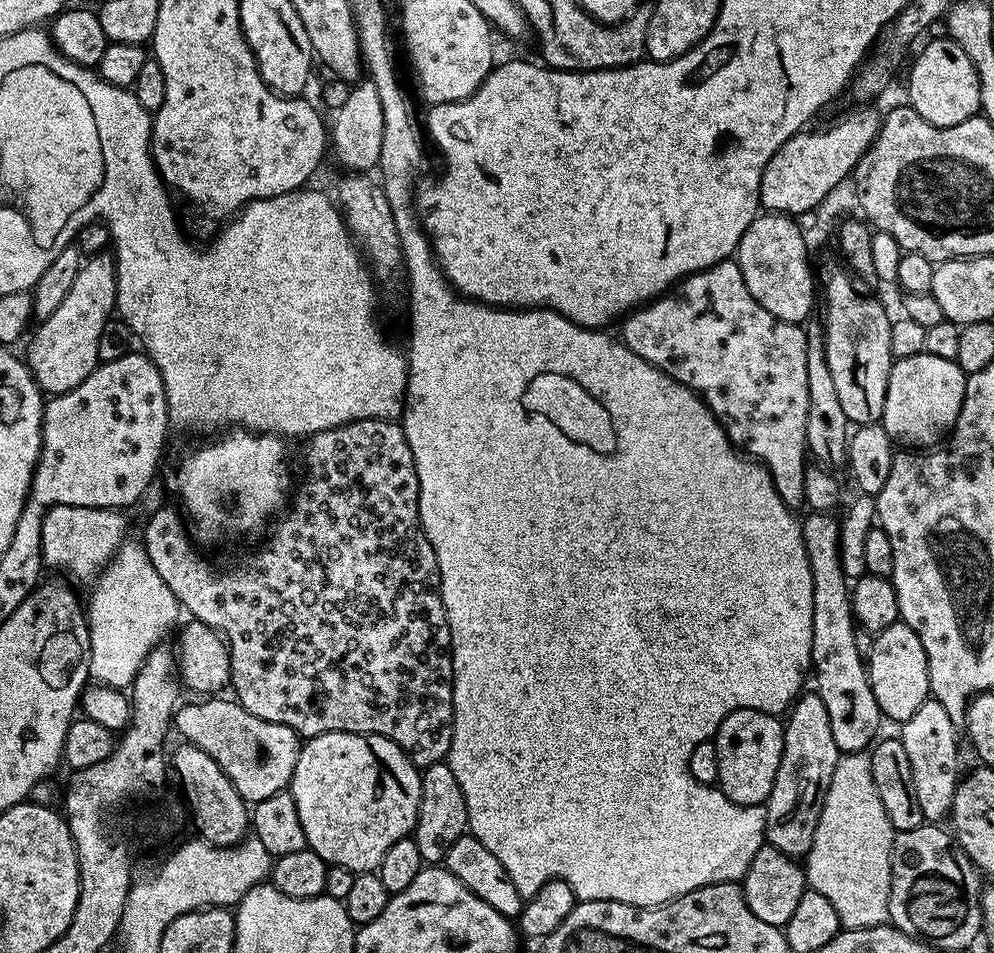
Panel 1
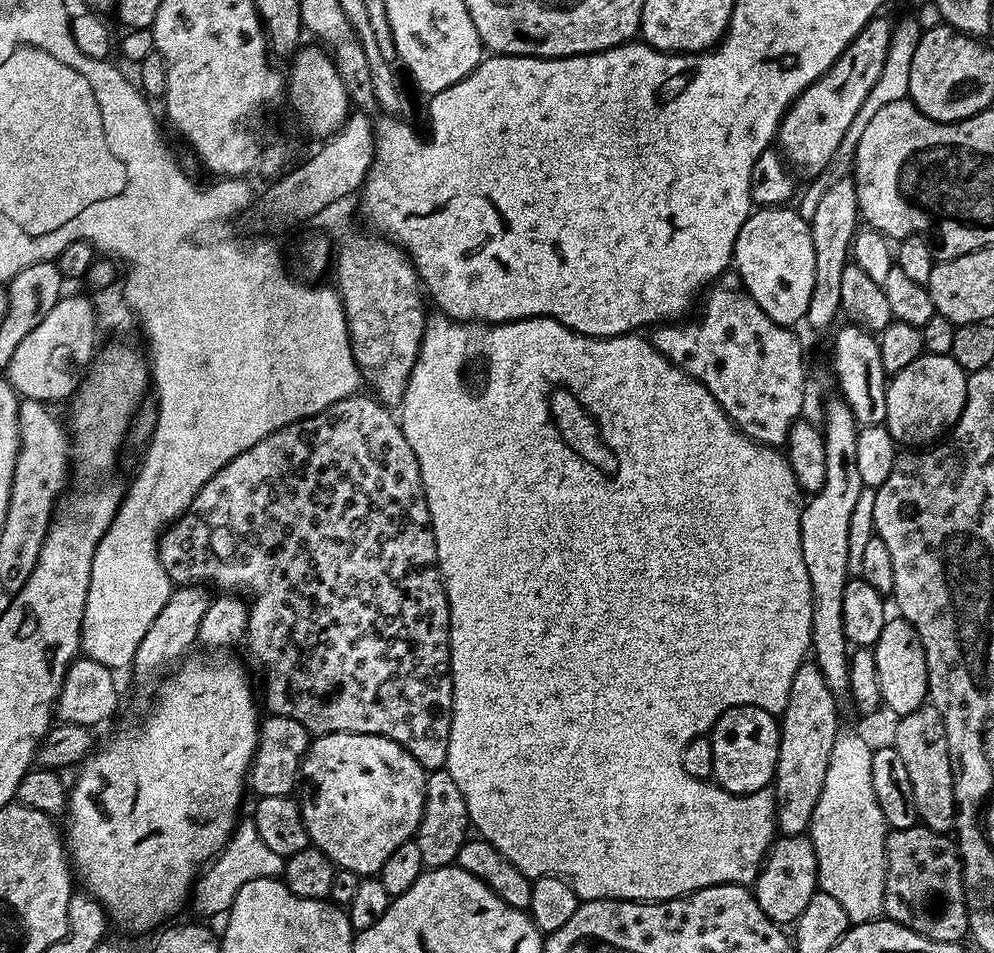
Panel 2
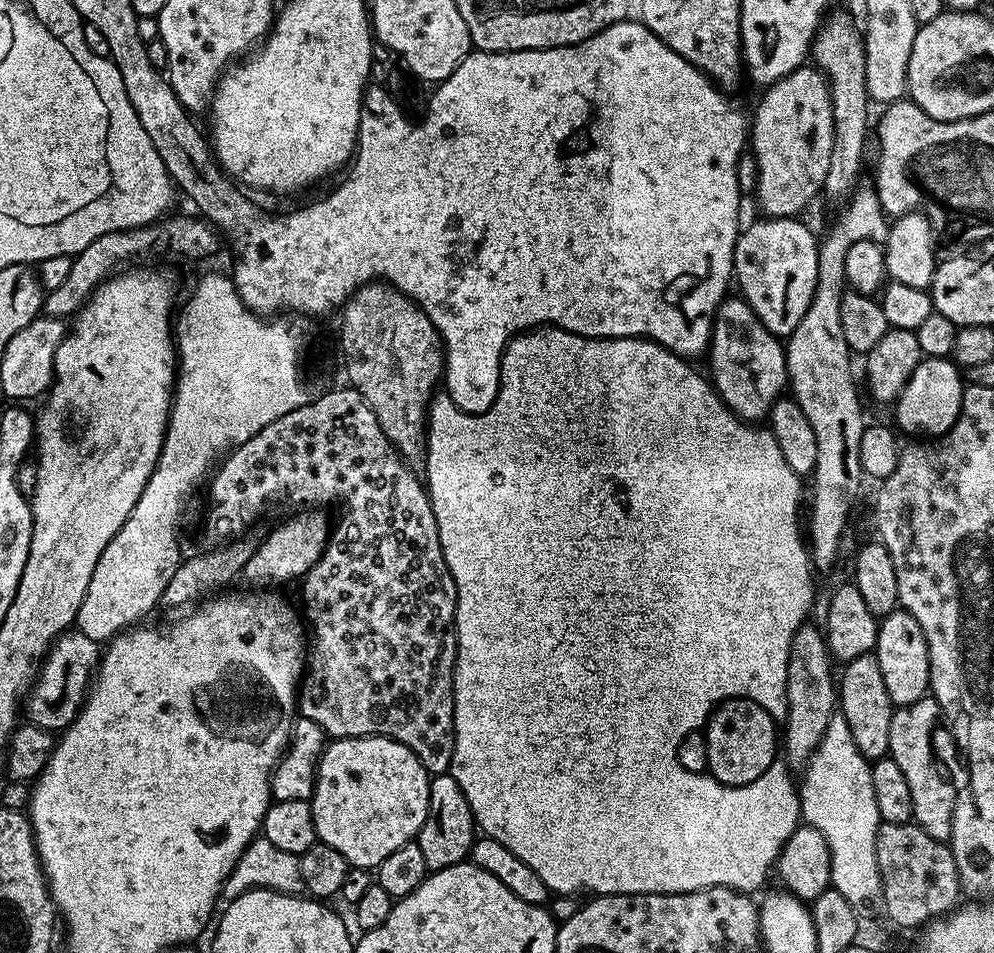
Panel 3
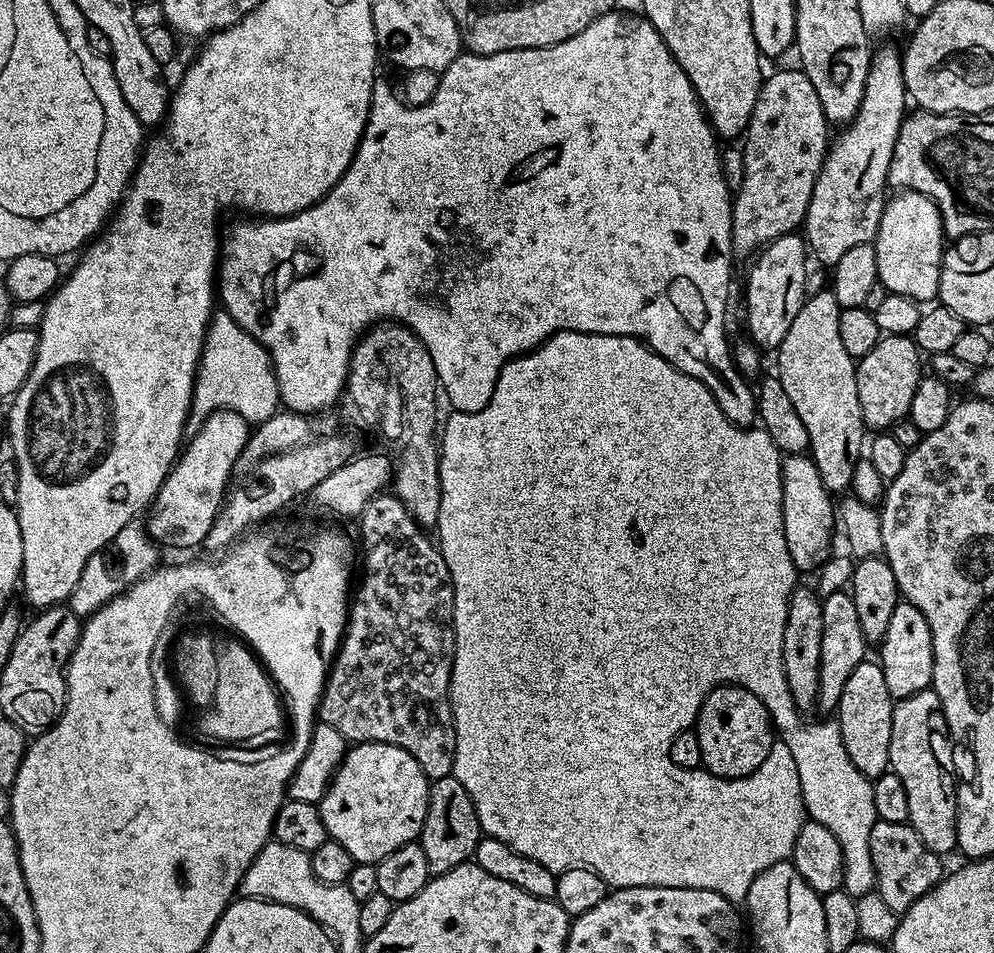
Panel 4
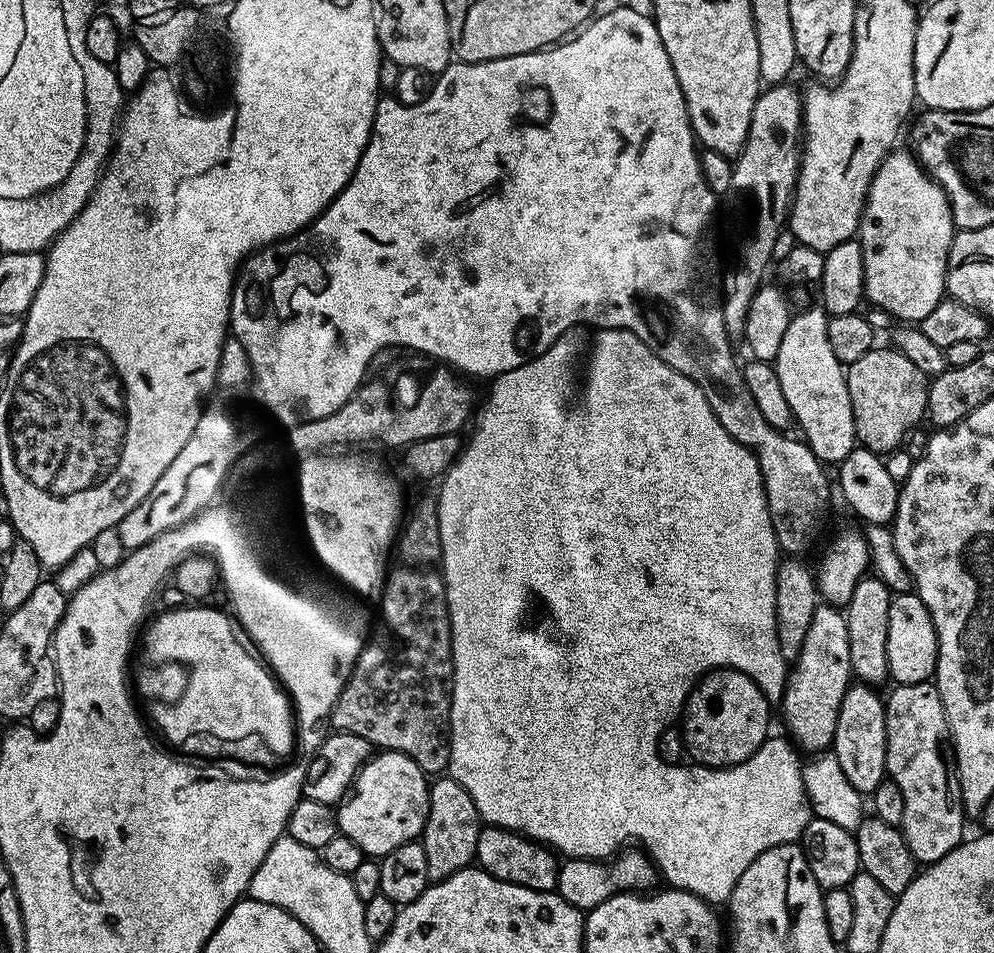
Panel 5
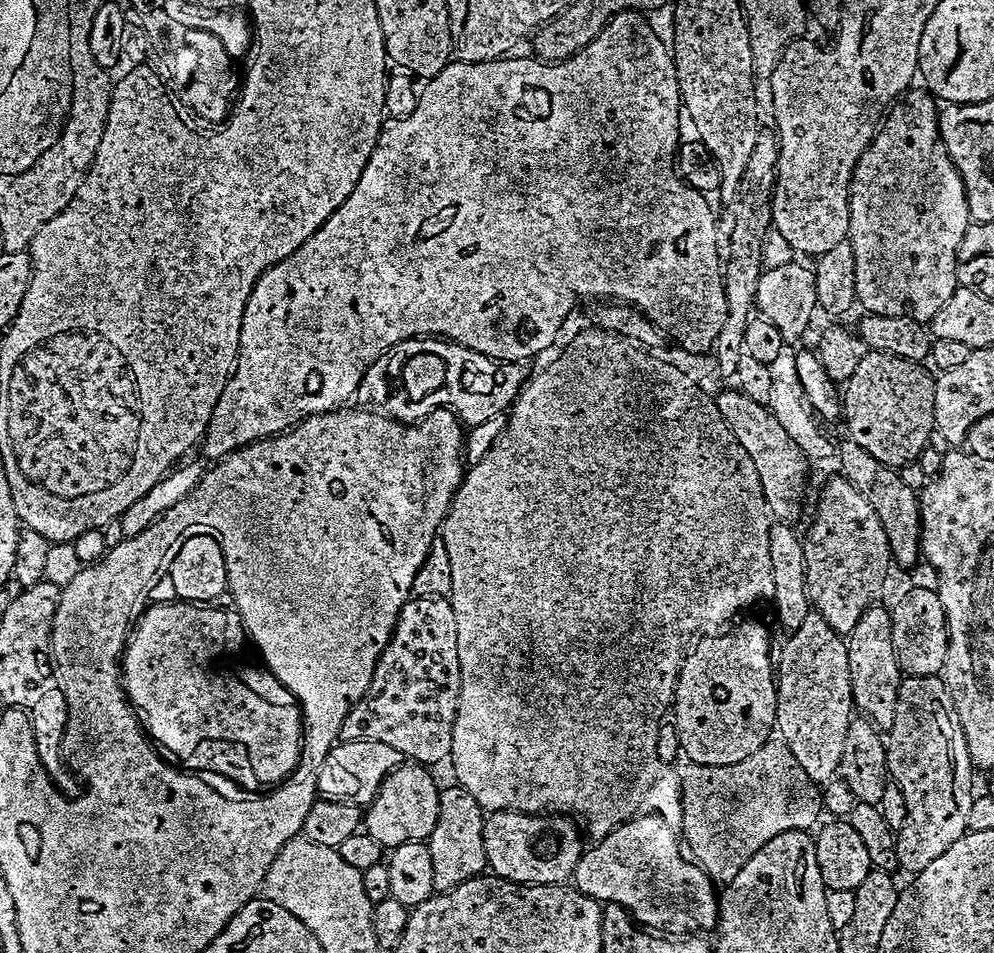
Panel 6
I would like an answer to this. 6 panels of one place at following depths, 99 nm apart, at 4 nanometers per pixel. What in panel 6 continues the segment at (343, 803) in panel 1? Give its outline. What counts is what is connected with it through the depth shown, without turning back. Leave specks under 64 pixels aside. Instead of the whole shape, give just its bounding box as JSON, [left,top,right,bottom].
[362,762,441,850]

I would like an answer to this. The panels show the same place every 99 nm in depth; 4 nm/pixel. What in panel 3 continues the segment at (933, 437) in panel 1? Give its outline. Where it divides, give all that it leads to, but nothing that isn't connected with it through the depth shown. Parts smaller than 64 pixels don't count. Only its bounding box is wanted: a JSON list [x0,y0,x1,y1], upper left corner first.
[894,358,966,438]

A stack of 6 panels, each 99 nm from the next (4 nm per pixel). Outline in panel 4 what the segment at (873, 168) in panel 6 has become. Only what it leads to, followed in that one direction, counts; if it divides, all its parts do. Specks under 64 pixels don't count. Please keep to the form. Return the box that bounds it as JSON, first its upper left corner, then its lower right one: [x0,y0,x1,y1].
[874,190,946,302]

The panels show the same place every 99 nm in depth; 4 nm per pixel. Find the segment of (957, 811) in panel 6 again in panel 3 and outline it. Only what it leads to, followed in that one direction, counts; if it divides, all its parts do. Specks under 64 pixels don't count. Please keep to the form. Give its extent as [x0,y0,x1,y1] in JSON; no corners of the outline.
[888,694,958,842]

